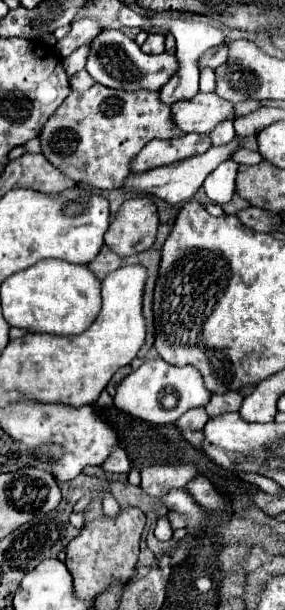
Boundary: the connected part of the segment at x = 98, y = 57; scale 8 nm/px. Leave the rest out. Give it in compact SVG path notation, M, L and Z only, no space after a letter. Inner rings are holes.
M120 30L100 32L92 42L92 50L86 62L86 70L96 82L116 90L160 90L172 78L172 74L176 74L176 66L176 56L166 52L156 56L144 54L140 46Z

